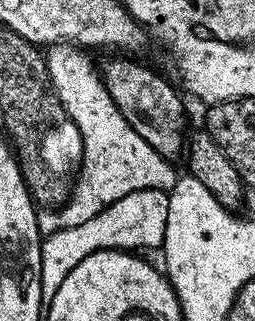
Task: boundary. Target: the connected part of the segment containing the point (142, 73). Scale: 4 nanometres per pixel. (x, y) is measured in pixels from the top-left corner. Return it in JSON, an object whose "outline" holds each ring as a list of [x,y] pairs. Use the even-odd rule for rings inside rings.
{"outline":[[[108,60],[102,64],[102,79],[114,106],[130,122],[139,136],[146,138],[158,155],[173,158],[185,151],[186,131],[184,132],[184,104],[177,85],[159,76],[152,68],[139,64],[136,60]],[[176,88],[177,92],[176,93]]]}

